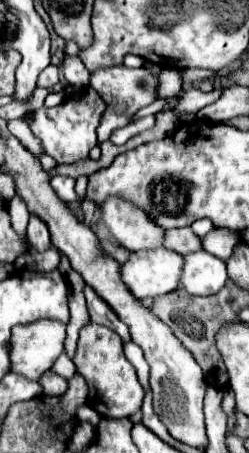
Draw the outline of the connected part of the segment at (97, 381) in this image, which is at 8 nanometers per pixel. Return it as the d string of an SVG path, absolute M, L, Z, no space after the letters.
M96 322L86 324L80 330L80 340L78 340L78 352L74 358L76 372L84 376L88 382L90 394L88 394L88 404L100 412L100 416L106 418L124 418L126 414L132 414L140 410L142 398L144 398L144 388L138 382L134 366L128 362L122 350L122 338L114 332L108 330L106 326L100 326Z

